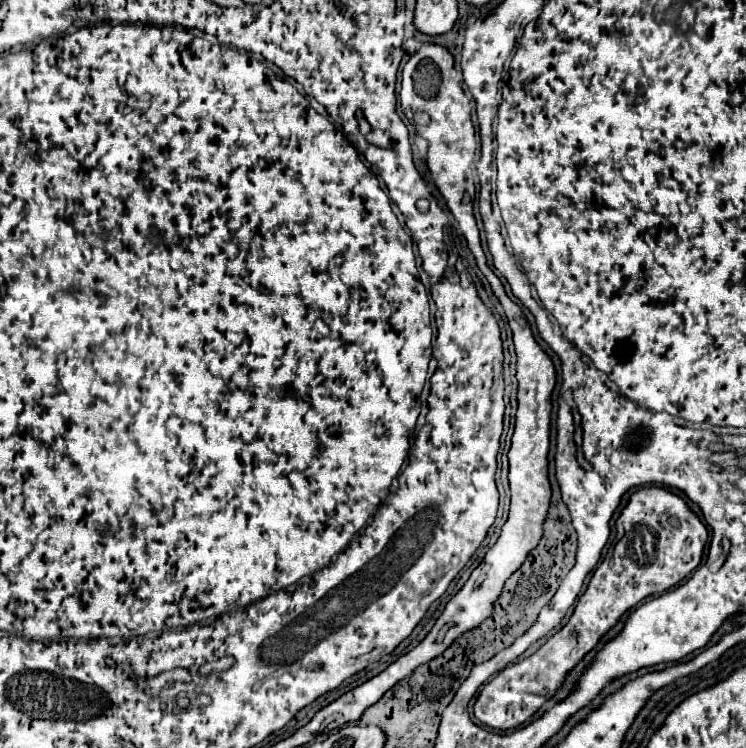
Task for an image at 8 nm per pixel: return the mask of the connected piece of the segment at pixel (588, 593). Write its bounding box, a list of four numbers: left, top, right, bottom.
[475,487,707,731]

